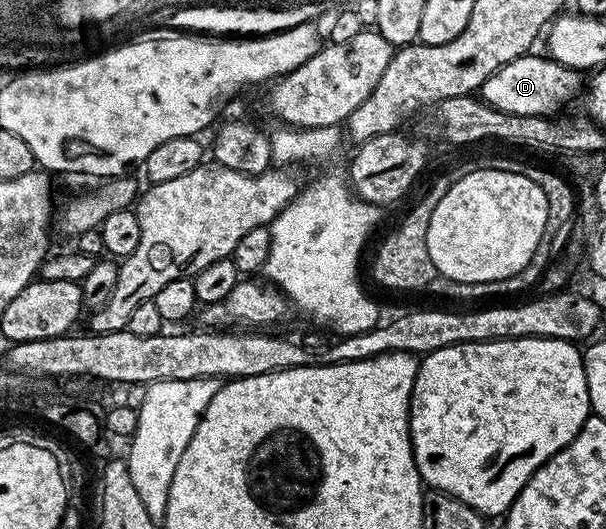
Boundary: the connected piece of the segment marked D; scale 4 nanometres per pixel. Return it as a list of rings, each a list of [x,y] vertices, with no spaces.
[[[528,52],[523,57],[505,64],[481,88],[481,97],[488,102],[494,110],[517,116],[551,116],[558,106],[571,102],[575,97],[580,97],[585,86],[585,78],[580,71],[572,66],[563,66],[550,56],[538,58],[535,52]]]

